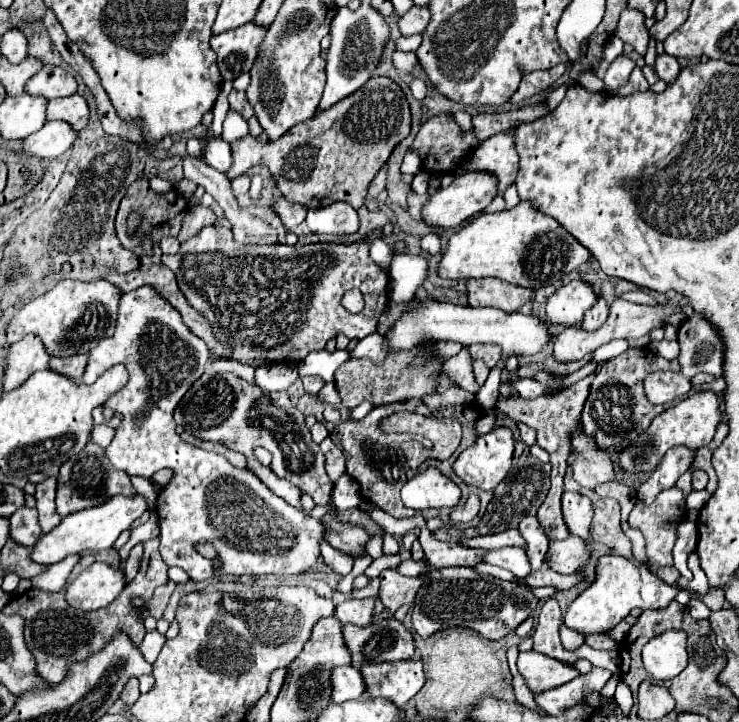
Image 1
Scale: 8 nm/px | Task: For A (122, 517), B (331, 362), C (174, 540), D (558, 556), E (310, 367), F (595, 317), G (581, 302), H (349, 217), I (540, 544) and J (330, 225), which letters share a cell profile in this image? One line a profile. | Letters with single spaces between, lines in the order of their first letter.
A
B E
C
D
F
G
H J
I

